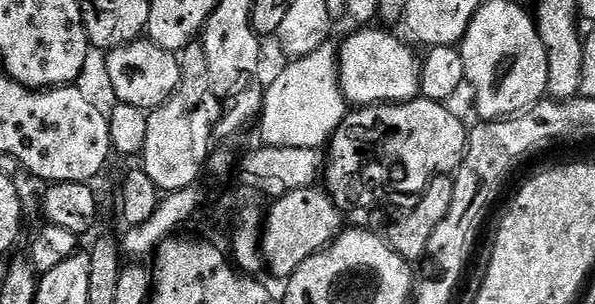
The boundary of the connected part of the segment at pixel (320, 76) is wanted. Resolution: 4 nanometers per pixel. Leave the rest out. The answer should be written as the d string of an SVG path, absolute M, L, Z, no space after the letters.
M319 48L307 56L290 61L266 85L259 124L260 143L271 147L320 149L341 126L349 111L349 103L339 81L339 54L336 49Z

